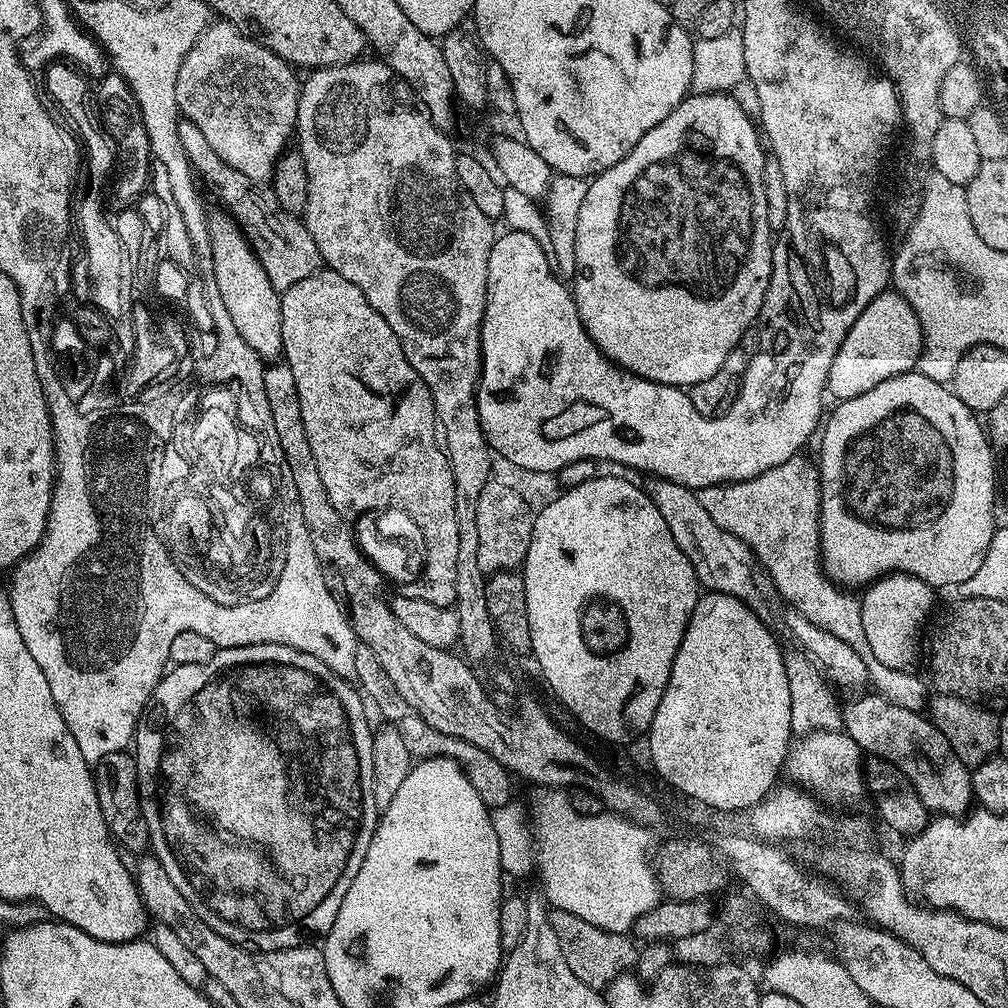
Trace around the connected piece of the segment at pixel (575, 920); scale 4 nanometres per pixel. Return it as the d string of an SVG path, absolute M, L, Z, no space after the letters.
M559 910L548 912L548 921L554 928L554 934L558 934L558 946L562 946L562 958L570 965L570 970L586 986L597 990L607 989L608 983L614 977L627 973L635 965L638 959L637 945L632 945L623 931L607 932L598 926L590 926L578 914L570 914Z

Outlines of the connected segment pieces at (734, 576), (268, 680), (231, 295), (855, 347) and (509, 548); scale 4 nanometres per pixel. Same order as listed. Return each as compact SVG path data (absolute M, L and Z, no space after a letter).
M659 478L645 480L648 481L643 481L642 487L654 506L658 506L662 518L666 518L666 526L674 542L678 542L678 550L686 554L694 570L697 585L708 592L730 594L739 600L752 596L752 580L748 580L748 568L744 568L744 564L736 560L736 552L744 552L747 545L734 533L720 528L718 522L714 522L714 518L706 514L706 509L702 507L702 502L698 502L693 489Z
M251 644L219 649L210 662L202 662L198 666L175 666L165 671L145 704L144 713L136 723L134 755L136 781L151 851L160 859L162 866L166 866L170 882L178 886L178 891L186 902L190 902L194 914L198 914L206 926L235 944L261 952L277 952L283 948L307 945L311 936L323 937L330 926L334 926L338 906L342 906L342 898L346 898L346 890L350 890L350 882L354 882L354 874L358 874L358 866L362 866L362 858L366 858L372 829L378 819L372 793L374 728L368 725L363 703L361 693L345 677L322 666L318 658L281 644Z
M223 211L208 216L208 237L212 247L214 262L214 278L218 282L218 294L222 294L222 303L234 326L238 326L238 334L260 355L265 362L276 362L281 359L282 346L282 310L280 309L281 293L266 278L266 270L262 270L262 262L258 262L248 237L244 235L239 224L231 215Z
M885 290L874 297L858 314L854 326L846 334L838 354L828 371L826 392L833 401L849 400L870 390L891 376L911 372L920 359L922 337L914 310L895 290Z
M489 479L488 484L476 499L478 522L478 566L486 574L511 572L523 565L530 538L534 512L507 486Z

